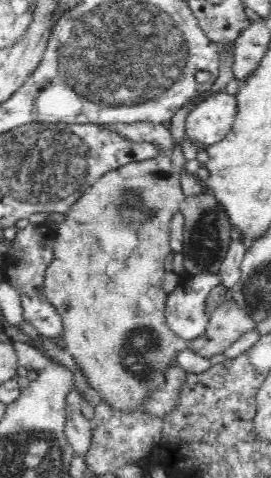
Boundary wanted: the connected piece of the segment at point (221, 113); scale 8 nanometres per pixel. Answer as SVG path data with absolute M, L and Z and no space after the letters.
M224 90L215 93L195 106L187 117L186 136L203 148L220 143L233 128L237 113L235 95Z

